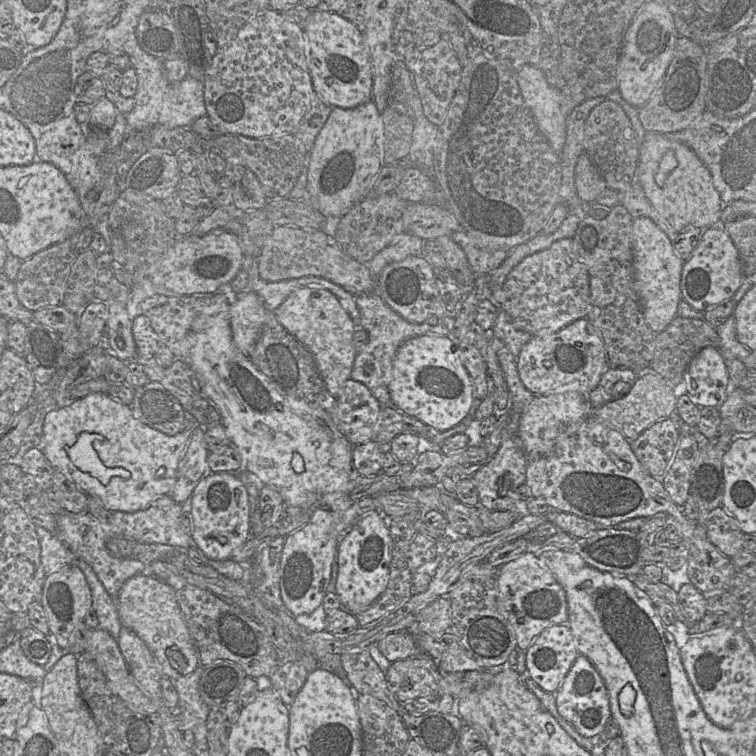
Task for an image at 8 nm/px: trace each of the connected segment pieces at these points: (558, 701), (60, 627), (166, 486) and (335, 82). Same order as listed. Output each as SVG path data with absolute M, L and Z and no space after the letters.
M578 655L555 692L555 704L559 715L583 737L599 735L611 719L610 701L605 683L583 655Z
M64 565L46 576L41 604L47 616L49 631L55 636L57 645L68 648L68 640L76 626L84 622L87 612L92 608L92 595L83 572L74 565Z
M92 393L45 416L43 454L55 470L64 474L85 494L98 497L107 510L136 512L147 508L152 501L170 495L176 482L180 458L193 431L199 426L198 421L187 413L187 428L168 436L136 419L130 406L106 393Z
M319 7L313 9L309 18L306 21L304 27L304 32L306 36L306 64L311 76L311 81L316 94L331 107L341 107L341 108L354 108L372 99L372 87L373 87L373 75L372 75L372 65L369 57L368 46L365 41L364 33L362 29L357 27L351 21L345 19L340 13L330 12L324 7Z

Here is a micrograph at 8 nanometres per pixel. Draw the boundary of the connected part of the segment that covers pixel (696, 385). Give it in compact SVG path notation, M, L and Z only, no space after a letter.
M711 346L701 349L684 373L682 390L699 407L719 408L730 389L726 359L721 351Z

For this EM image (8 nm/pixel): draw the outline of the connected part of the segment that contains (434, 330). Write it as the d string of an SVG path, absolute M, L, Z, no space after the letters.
M376 291L355 295L361 318L361 327L368 333L368 342L355 357L351 378L364 384L382 406L391 406L389 384L393 375L393 361L398 349L408 340L423 335L448 334L445 323L431 326L427 323L412 323L390 308Z

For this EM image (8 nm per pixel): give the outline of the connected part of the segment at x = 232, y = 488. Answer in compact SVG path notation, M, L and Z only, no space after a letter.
M215 472L203 477L192 493L192 538L195 547L212 560L231 559L233 553L250 537L249 498L247 490L236 473Z

